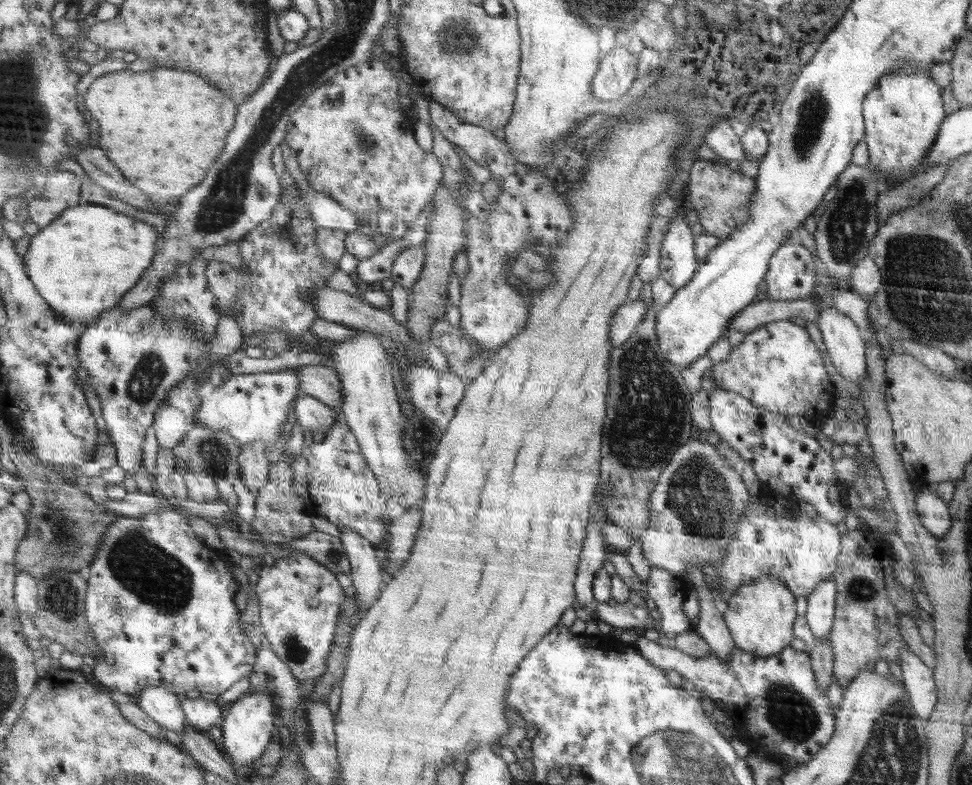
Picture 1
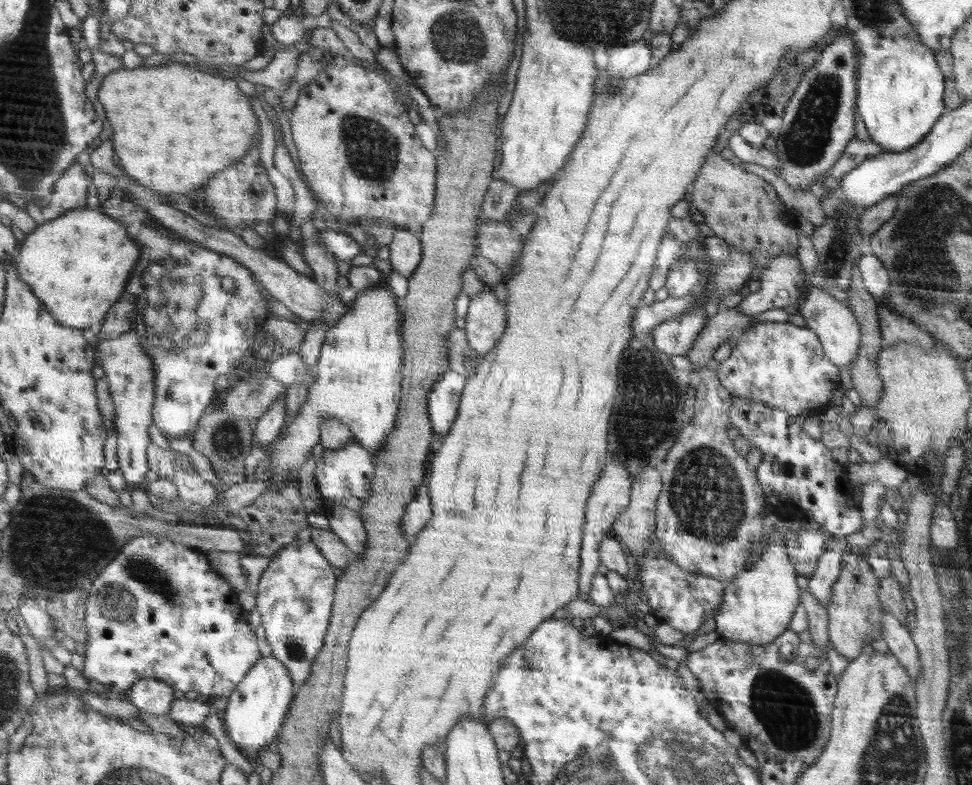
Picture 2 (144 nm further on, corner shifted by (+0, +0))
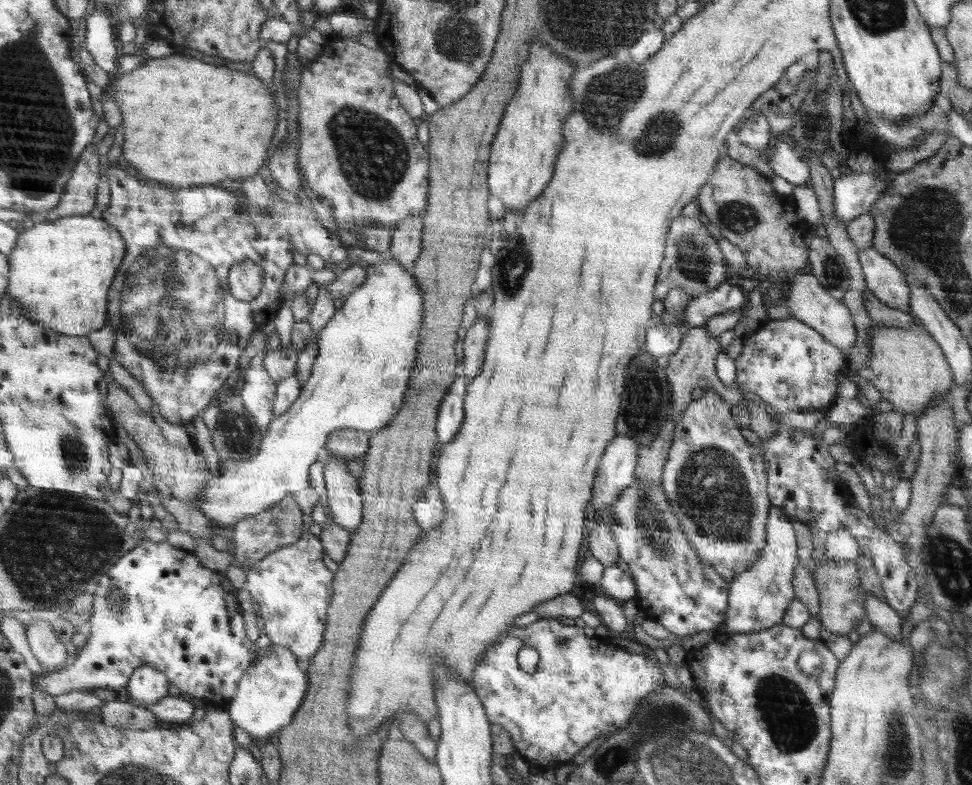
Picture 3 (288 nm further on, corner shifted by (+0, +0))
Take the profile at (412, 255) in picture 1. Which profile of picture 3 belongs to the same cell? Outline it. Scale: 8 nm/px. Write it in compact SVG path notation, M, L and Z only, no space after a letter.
M423 216L407 218L405 222L397 224L393 230L393 248L389 250L389 256L399 260L401 266L413 272L413 266L423 254L423 234L425 234Z

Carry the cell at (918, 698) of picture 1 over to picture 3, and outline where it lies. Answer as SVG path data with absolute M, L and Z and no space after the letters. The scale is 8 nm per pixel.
M867 594L863 606L865 606L865 614L867 614L869 622L873 624L873 628L877 630L877 634L885 636L891 642L903 644L903 632L901 632L903 620L899 618L899 614L889 604L885 604L877 598L871 598Z

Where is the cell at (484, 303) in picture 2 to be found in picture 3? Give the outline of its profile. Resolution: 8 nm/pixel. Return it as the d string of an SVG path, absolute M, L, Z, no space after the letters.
M477 314L473 326L463 332L463 342L465 342L465 364L461 372L469 378L477 378L481 374L483 364L487 362L487 346L491 340L491 330L493 330L493 314Z

